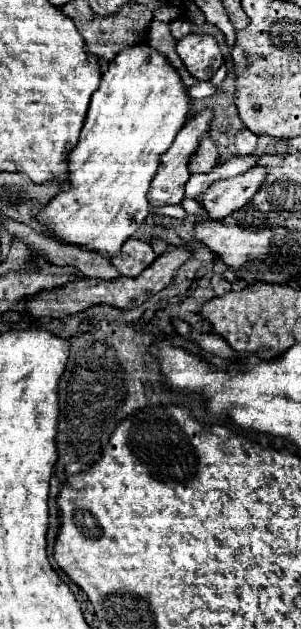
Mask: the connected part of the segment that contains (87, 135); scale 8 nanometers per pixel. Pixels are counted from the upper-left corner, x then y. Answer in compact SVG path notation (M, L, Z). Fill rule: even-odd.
M128 47L126 51L118 53L114 57L114 61L108 65L108 69L104 71L102 75L102 81L100 81L100 87L98 91L94 91L92 95L92 101L90 101L90 107L88 107L88 115L86 115L86 123L82 127L82 133L80 133L80 141L78 145L70 151L68 155L68 189L62 189L40 213L38 213L38 221L44 223L48 227L48 231L54 235L54 239L66 243L66 245L78 245L78 247L86 247L88 251L106 251L110 257L114 257L122 243L134 235L134 231L142 225L142 221L148 217L150 213L150 203L146 199L146 191L150 187L150 181L158 169L158 161L160 161L160 155L172 145L176 133L182 129L184 121L186 121L186 115L188 115L188 109L190 109L190 97L186 95L186 87L182 85L182 79L178 75L178 71L166 61L166 57L162 57L160 53L156 53L152 47Z

